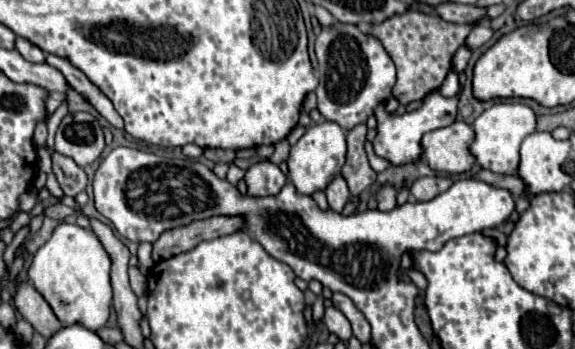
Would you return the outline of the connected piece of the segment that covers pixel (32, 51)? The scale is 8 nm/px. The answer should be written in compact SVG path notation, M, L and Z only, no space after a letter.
M16 38L16 50L18 50L28 62L46 62L44 52L42 52L36 44L28 42L26 38Z

